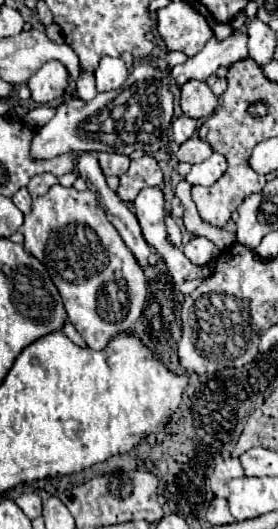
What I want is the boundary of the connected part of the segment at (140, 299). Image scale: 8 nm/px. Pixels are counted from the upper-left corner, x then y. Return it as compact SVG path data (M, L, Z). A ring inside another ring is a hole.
M61 184L51 186L47 194L39 196L33 202L33 208L25 216L25 222L19 228L19 232L25 236L23 242L25 250L45 264L49 276L53 278L55 286L61 292L69 322L77 328L77 332L91 350L103 350L109 344L111 336L125 334L131 330L131 326L137 322L145 308L147 282L141 266L137 264L129 248L123 244L119 232L107 220L105 212L99 208L97 196L91 190L79 192L75 188L65 188Z

